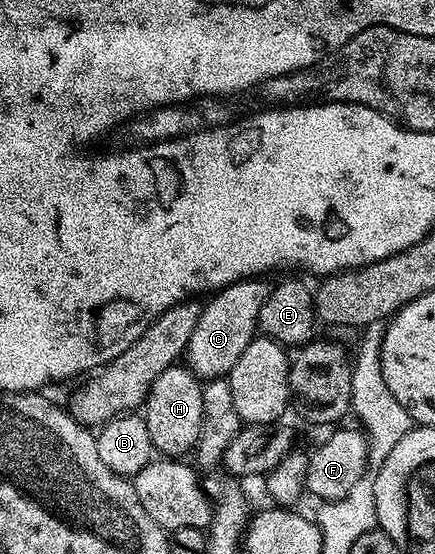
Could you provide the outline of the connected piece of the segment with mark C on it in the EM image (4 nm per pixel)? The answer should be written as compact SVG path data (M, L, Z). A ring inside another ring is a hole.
M264 276L249 277L245 281L231 283L225 289L216 290L202 306L199 319L195 323L195 331L191 331L191 339L183 354L184 364L199 379L225 377L239 363L239 355L247 351L247 347L258 336L257 320L259 307L272 291L274 282Z

